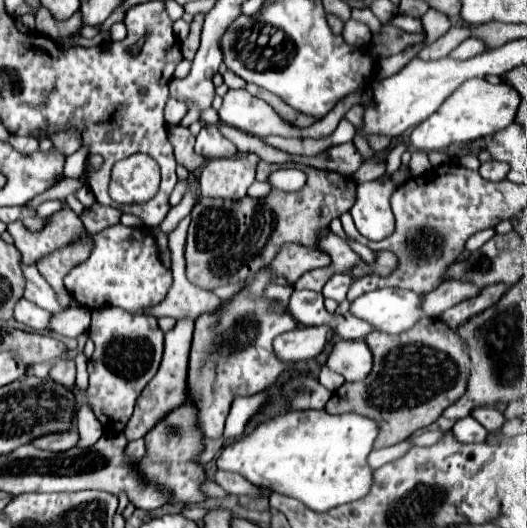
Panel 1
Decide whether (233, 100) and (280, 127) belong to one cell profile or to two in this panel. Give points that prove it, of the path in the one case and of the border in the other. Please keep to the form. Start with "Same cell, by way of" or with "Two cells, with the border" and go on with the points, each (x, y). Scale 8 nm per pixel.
Same cell, by way of (255, 113)

